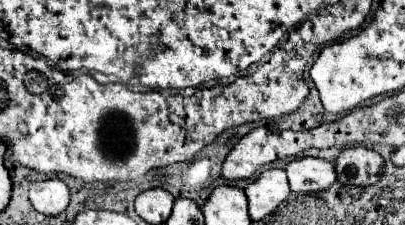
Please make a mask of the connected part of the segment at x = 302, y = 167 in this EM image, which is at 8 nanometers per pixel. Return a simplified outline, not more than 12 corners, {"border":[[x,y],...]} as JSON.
{"border":[[296,158],[286,166],[290,190],[320,192],[334,184],[334,164]]}

